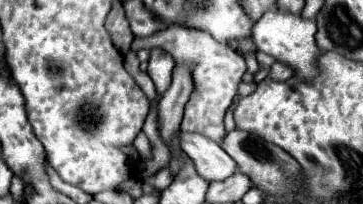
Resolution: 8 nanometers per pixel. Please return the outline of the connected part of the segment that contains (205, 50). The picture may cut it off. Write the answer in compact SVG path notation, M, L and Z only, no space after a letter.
M169 25L165 31L155 33L153 37L135 37L131 44L131 51L137 52L140 49L150 49L153 47L163 47L167 53L175 57L177 65L191 65L193 67L193 81L195 81L195 91L191 93L187 105L185 105L185 115L183 115L183 131L187 133L203 133L209 139L221 143L225 137L225 127L223 127L223 115L227 107L231 105L237 85L241 83L243 73L247 71L245 59L241 53L221 45L209 33L201 29L189 29L183 25Z

